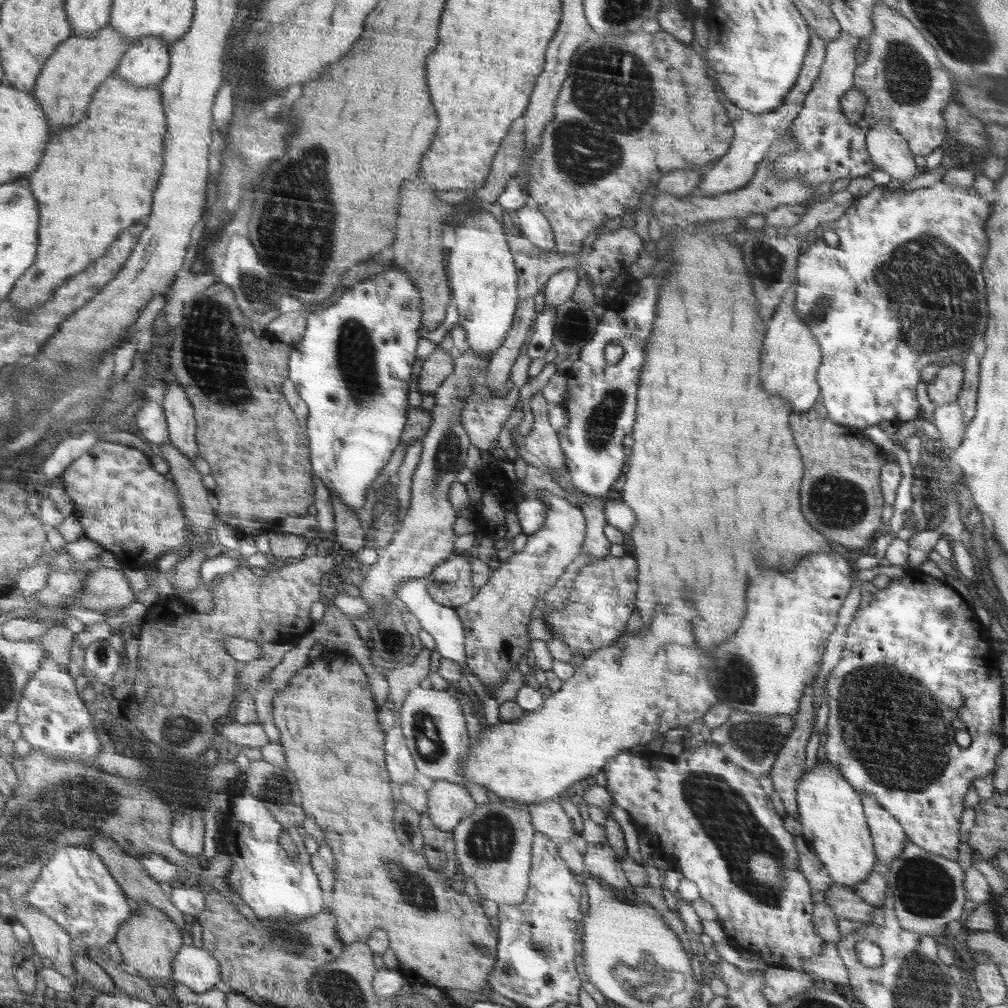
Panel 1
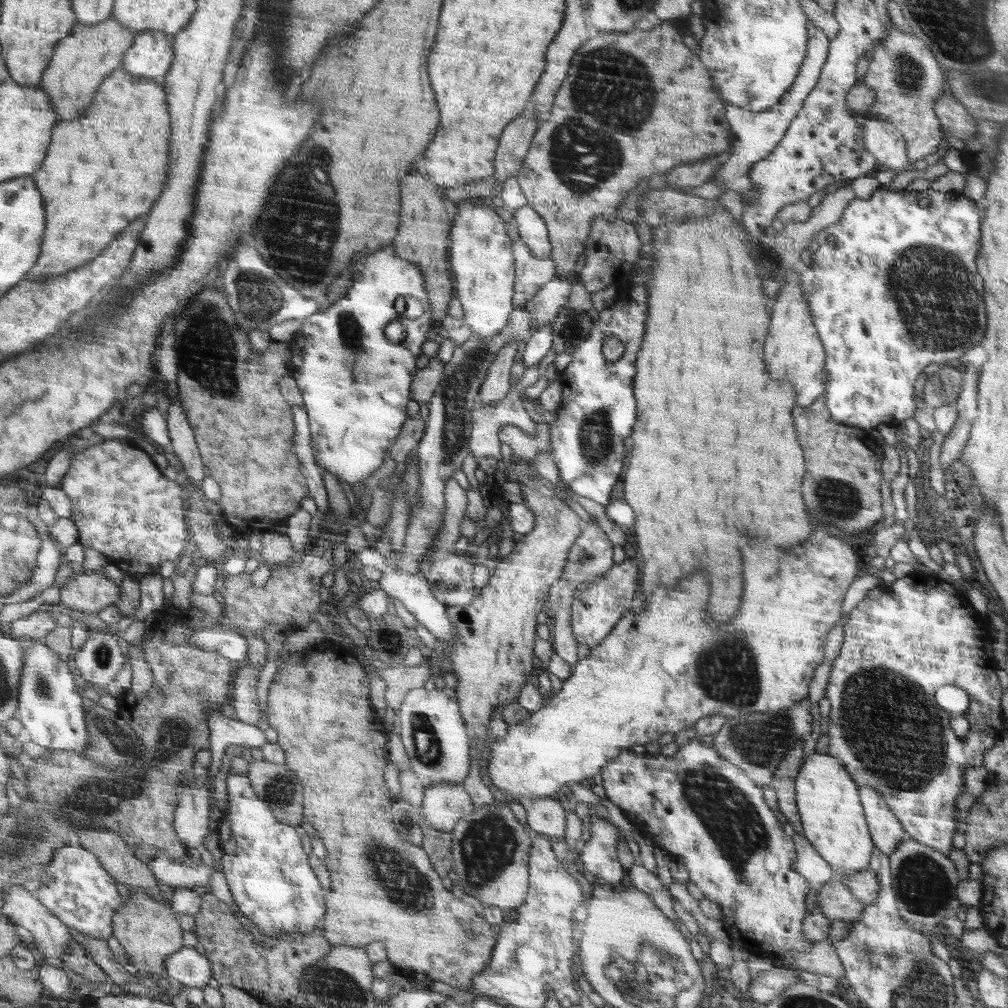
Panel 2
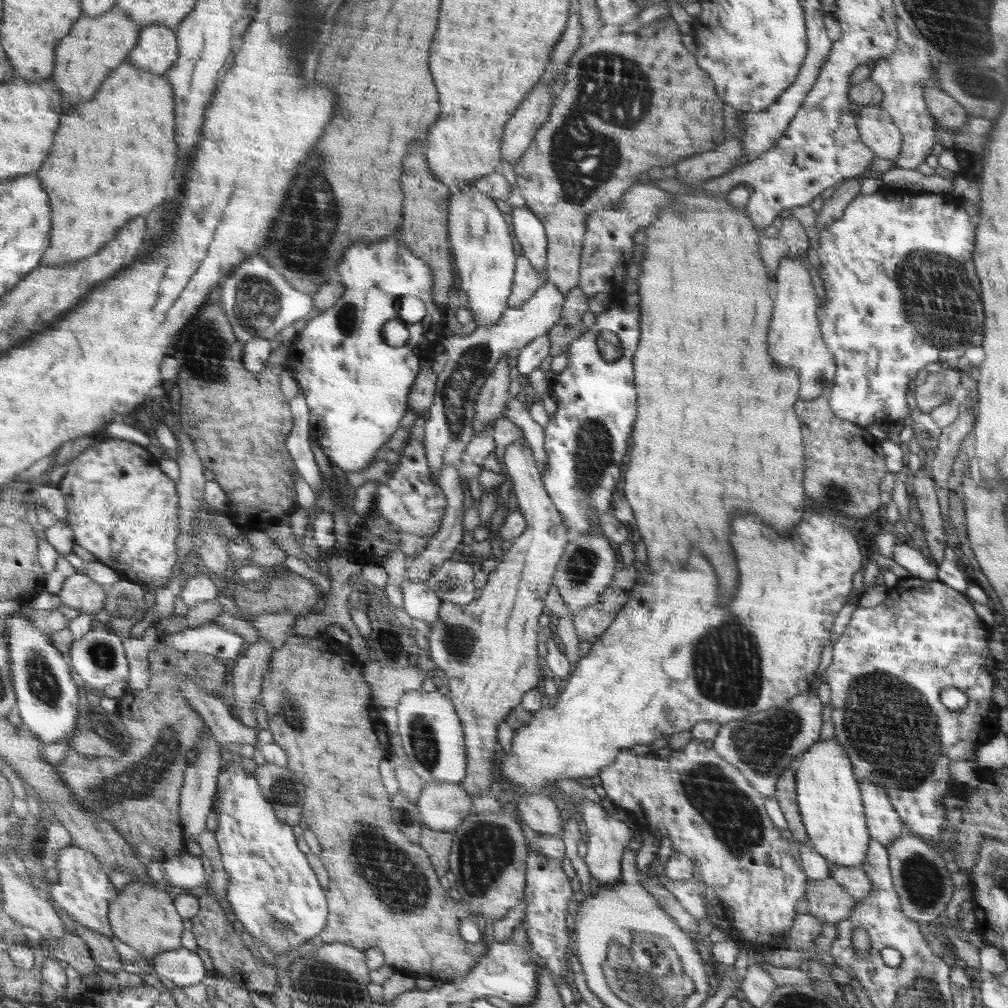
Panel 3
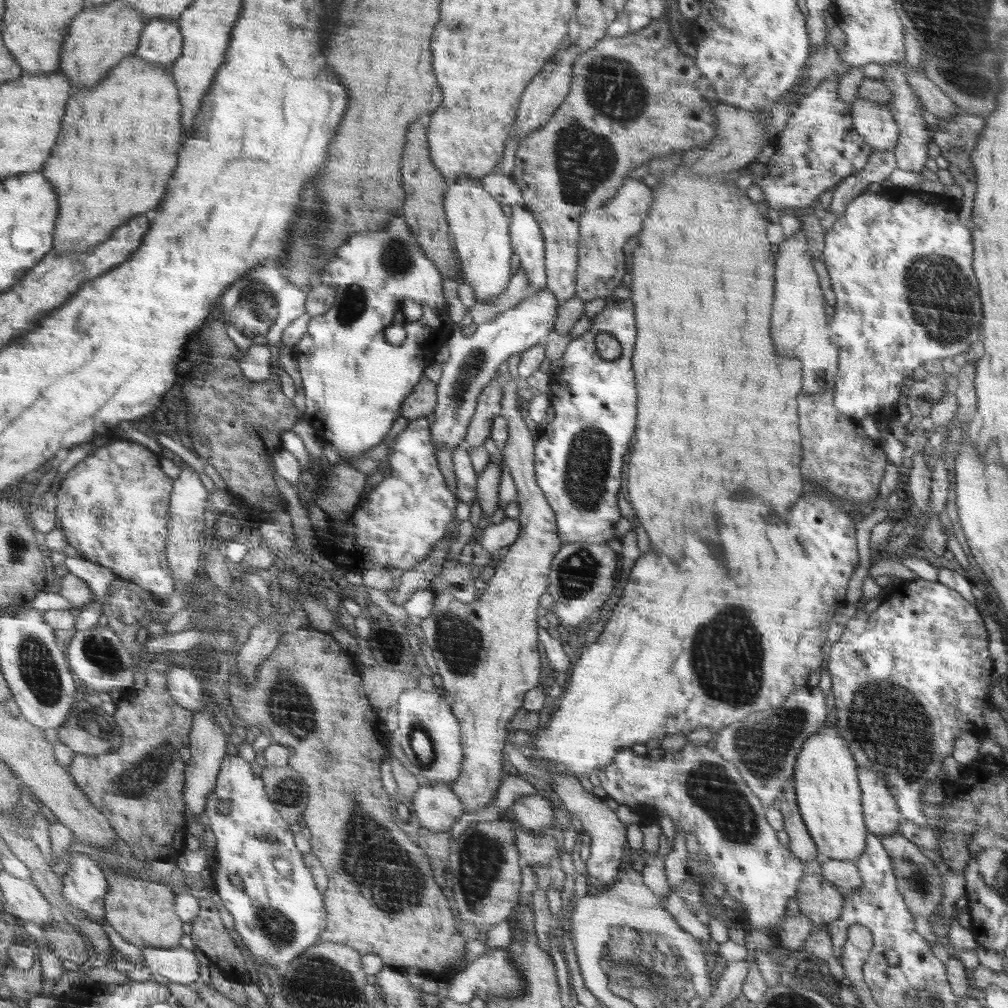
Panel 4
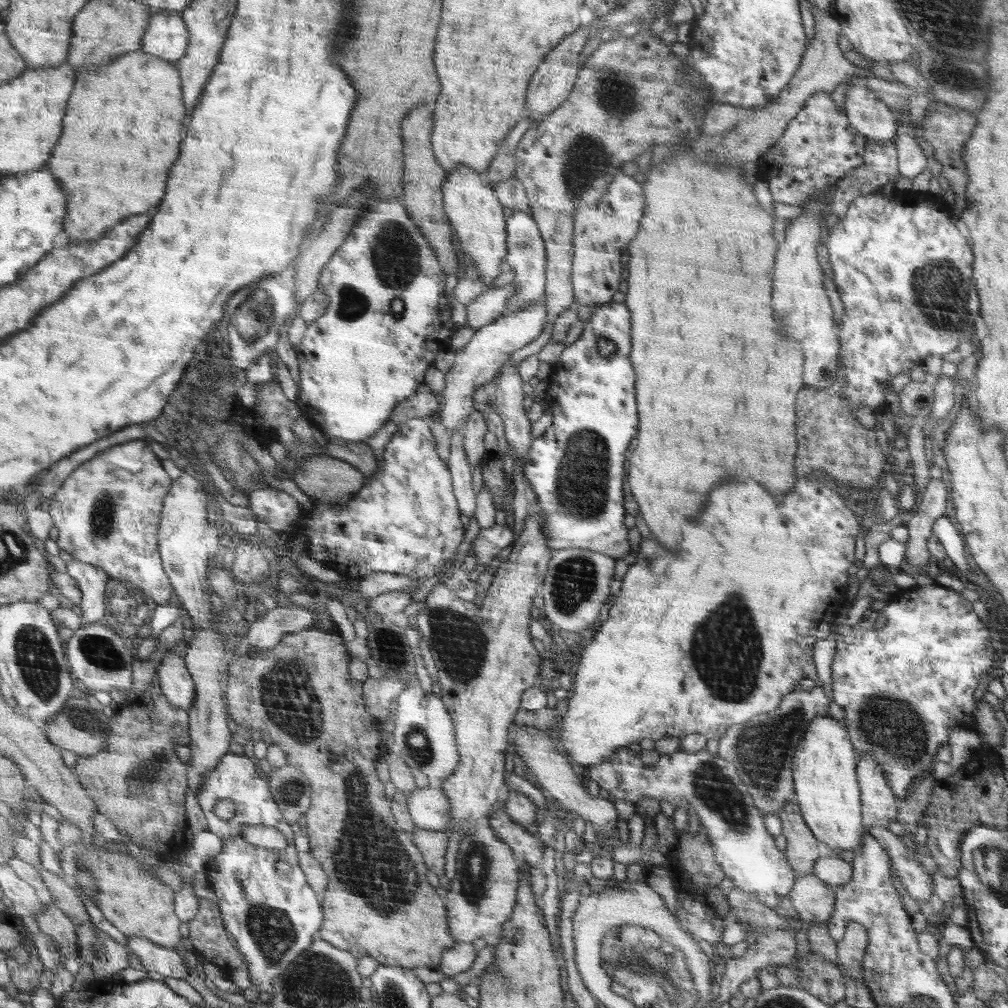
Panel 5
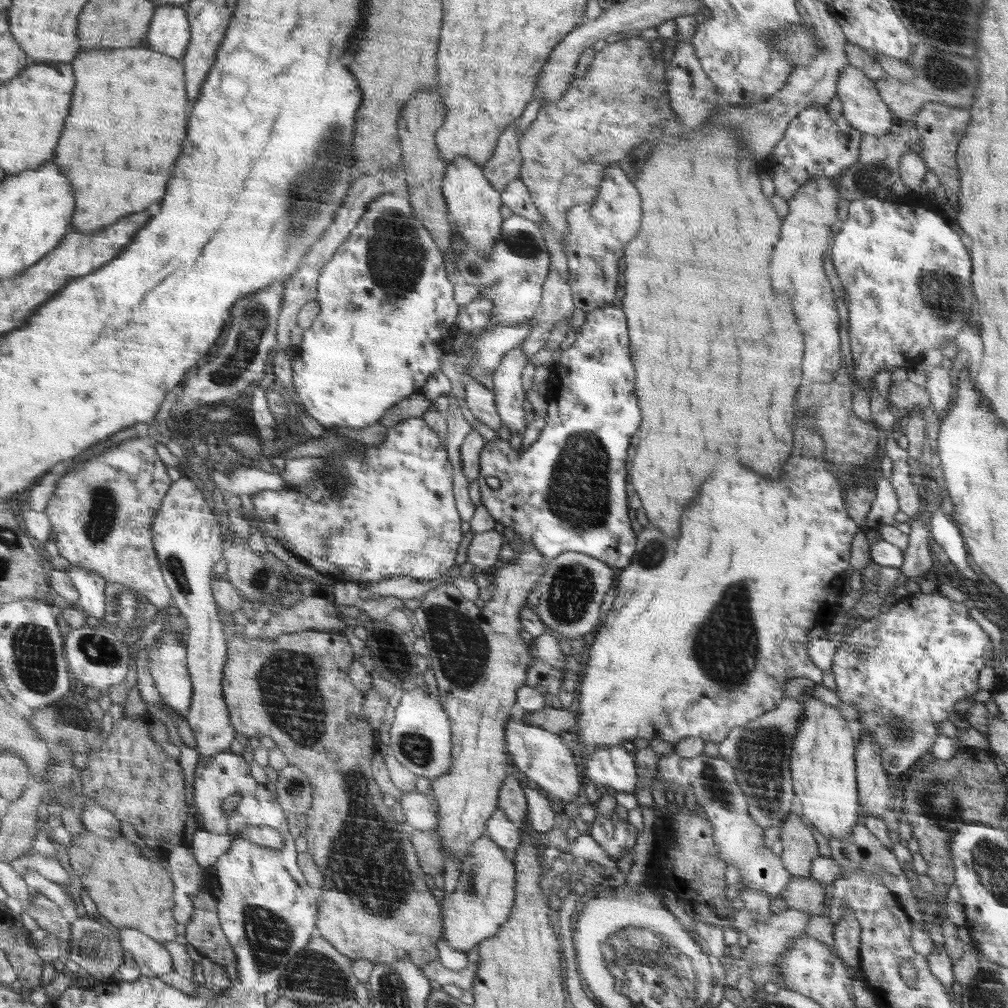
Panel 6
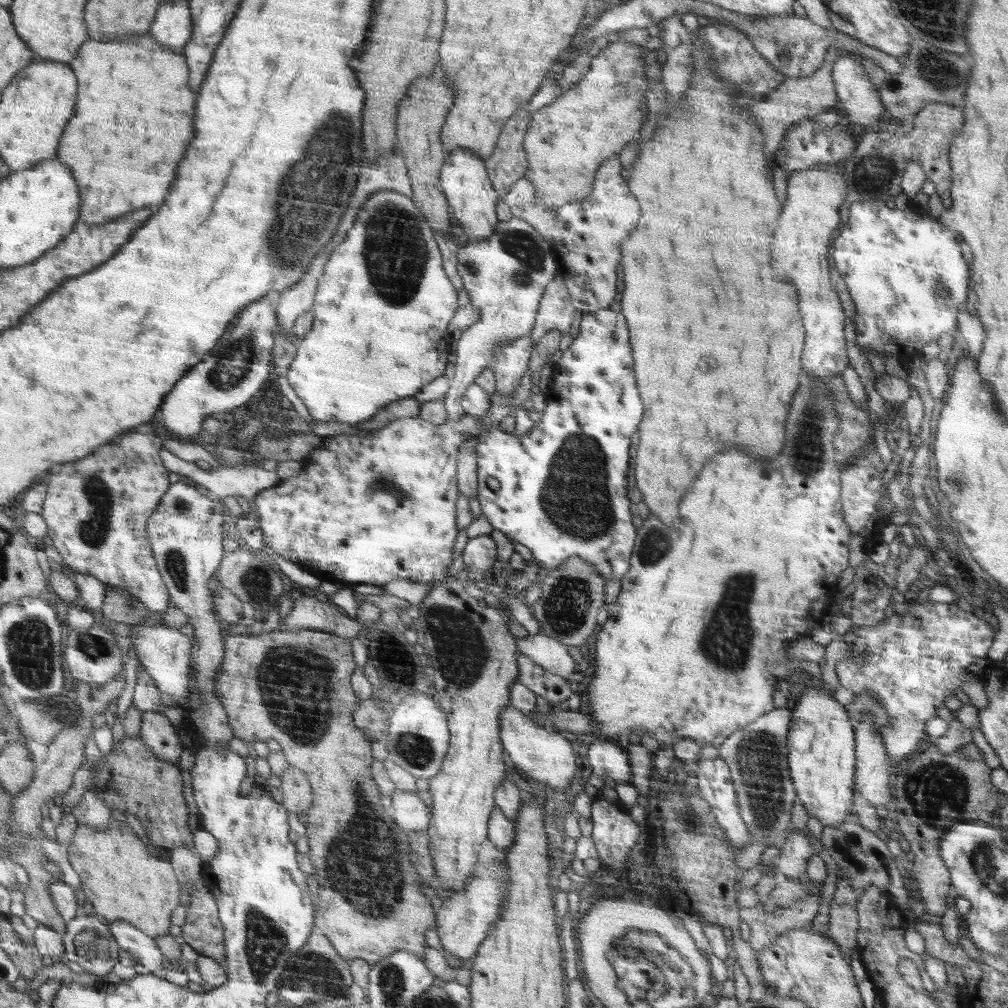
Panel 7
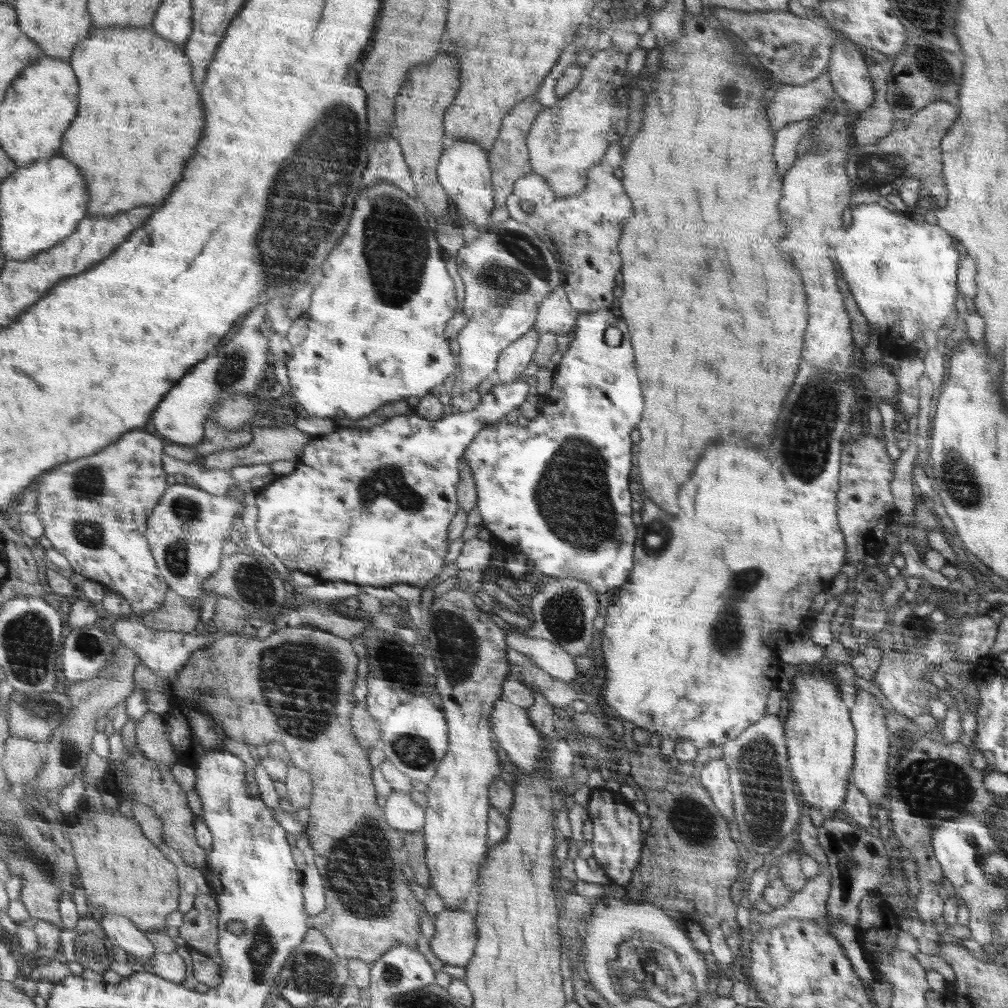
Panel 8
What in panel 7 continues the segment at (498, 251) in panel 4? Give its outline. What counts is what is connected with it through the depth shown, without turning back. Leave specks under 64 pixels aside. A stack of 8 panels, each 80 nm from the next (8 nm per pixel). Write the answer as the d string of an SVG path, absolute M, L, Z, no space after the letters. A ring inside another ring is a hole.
M456 149L447 154L448 158L443 166L441 182L448 202L455 210L460 226L469 235L470 241L487 240L495 234L499 221L496 217L496 204L499 198L491 182L486 163L476 153L468 149Z

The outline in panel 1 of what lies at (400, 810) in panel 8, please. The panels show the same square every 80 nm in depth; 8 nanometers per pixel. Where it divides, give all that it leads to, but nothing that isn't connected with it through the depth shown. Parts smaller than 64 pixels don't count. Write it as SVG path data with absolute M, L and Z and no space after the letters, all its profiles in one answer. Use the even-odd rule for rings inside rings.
M446 780L435 781L434 786L427 791L427 810L432 824L443 831L451 831L463 818L468 818L477 808L474 799L470 796L468 789L464 785L456 784Z

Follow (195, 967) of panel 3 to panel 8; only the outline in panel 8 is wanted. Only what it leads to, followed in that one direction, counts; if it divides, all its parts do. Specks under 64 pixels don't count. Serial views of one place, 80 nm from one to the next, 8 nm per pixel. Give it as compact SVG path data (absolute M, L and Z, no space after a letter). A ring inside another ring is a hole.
M102 914L101 924L112 942L138 957L140 961L152 960L158 948L146 937L144 931L130 918L118 914Z

